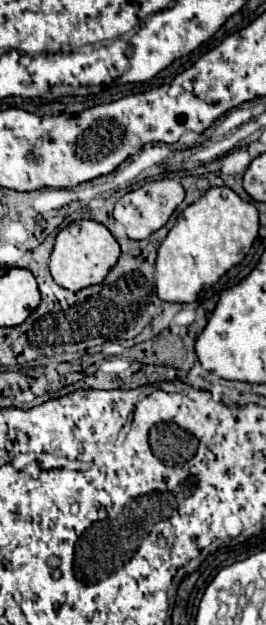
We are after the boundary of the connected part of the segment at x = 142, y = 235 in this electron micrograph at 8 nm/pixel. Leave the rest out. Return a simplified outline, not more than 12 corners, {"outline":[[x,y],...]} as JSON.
{"outline":[[177,180],[127,192],[113,210],[131,240],[167,224],[183,202]]}

